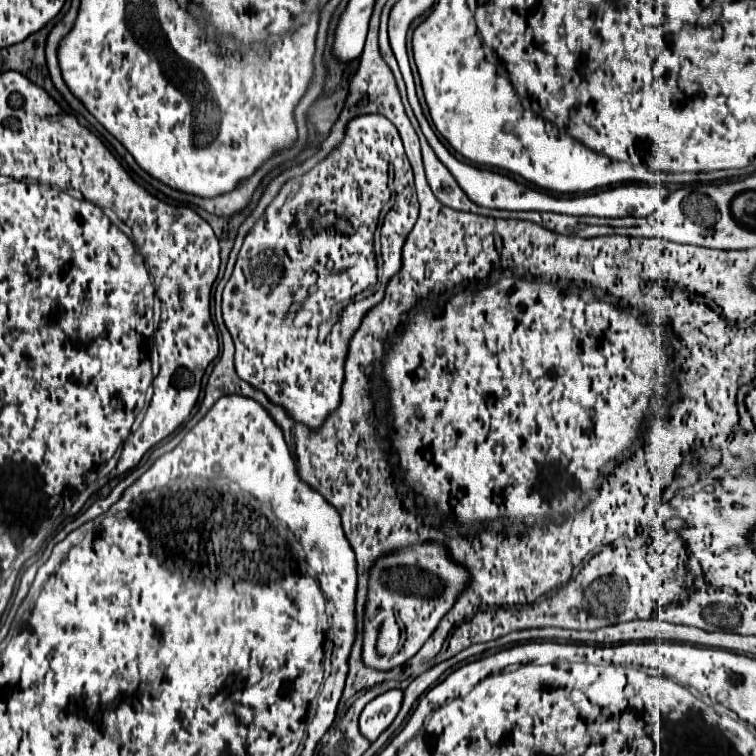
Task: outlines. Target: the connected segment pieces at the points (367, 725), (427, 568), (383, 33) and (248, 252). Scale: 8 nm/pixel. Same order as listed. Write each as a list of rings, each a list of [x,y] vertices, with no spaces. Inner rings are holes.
[[[390,689],[388,693],[382,693],[380,697],[372,699],[362,715],[360,715],[360,731],[370,739],[376,741],[382,731],[390,727],[390,723],[396,719],[400,711],[400,701],[402,701],[404,691],[402,689]]]
[[[424,543],[394,551],[372,567],[362,647],[362,659],[368,667],[394,669],[404,665],[422,647],[424,637],[430,637],[438,621],[452,609],[468,581],[468,573],[444,551],[436,543]]]
[[[386,5],[384,11],[382,11],[382,23],[380,23],[380,51],[382,51],[382,57],[386,57],[386,63],[390,65],[390,69],[394,71],[394,77],[396,77],[396,83],[400,87],[400,93],[402,93],[402,101],[406,103],[406,85],[404,85],[404,79],[400,75],[400,69],[398,69],[398,63],[394,59],[394,53],[390,49],[390,43],[388,43],[388,15],[390,15],[390,9],[392,5]]]
[[[362,115],[362,117],[356,117],[356,119],[352,119],[352,121],[348,123],[346,137],[344,137],[342,145],[340,145],[340,147],[338,147],[330,157],[326,157],[322,163],[318,163],[318,165],[316,165],[312,171],[308,171],[306,175],[296,177],[296,179],[290,179],[290,181],[282,187],[282,191],[278,193],[278,197],[274,199],[274,203],[266,209],[266,215],[264,215],[264,217],[256,223],[256,227],[246,235],[244,245],[242,245],[240,255],[238,255],[238,261],[236,261],[236,267],[234,267],[234,273],[232,273],[232,277],[230,277],[230,281],[226,283],[224,293],[222,293],[222,315],[224,315],[224,323],[226,323],[226,327],[228,327],[228,331],[230,331],[232,339],[234,339],[234,345],[236,345],[236,371],[238,371],[238,375],[240,375],[244,381],[248,381],[252,387],[256,387],[256,389],[264,391],[264,393],[266,393],[266,397],[268,397],[272,403],[286,407],[286,409],[292,413],[292,417],[294,417],[294,419],[298,419],[298,421],[302,421],[302,423],[306,423],[308,427],[314,427],[314,429],[316,429],[316,427],[320,427],[320,423],[328,417],[328,413],[330,413],[330,411],[334,411],[334,409],[336,409],[336,405],[340,403],[340,385],[342,385],[342,379],[344,379],[344,359],[346,359],[346,351],[348,351],[348,341],[350,341],[352,333],[358,329],[358,325],[360,325],[360,321],[362,321],[364,313],[366,313],[372,305],[376,305],[378,301],[382,301],[382,297],[384,297],[384,287],[386,287],[386,285],[384,285],[384,281],[380,281],[380,289],[373,287],[378,281],[377,263],[373,251],[373,239],[366,241],[357,233],[353,233],[352,235],[341,234],[338,232],[336,225],[328,228],[328,231],[318,231],[316,235],[312,235],[312,233],[308,233],[308,231],[306,231],[306,227],[302,227],[302,225],[300,225],[300,215],[302,215],[302,213],[306,213],[306,211],[310,211],[310,209],[314,209],[314,211],[318,211],[318,213],[336,213],[336,215],[340,215],[342,219],[346,219],[348,223],[352,223],[356,229],[358,229],[358,227],[366,227],[366,229],[368,229],[368,233],[370,233],[370,229],[374,227],[375,230],[376,223],[378,223],[378,213],[376,213],[374,205],[378,205],[378,201],[382,201],[382,199],[376,199],[376,193],[378,193],[378,191],[364,191],[364,183],[366,183],[366,181],[378,181],[378,183],[384,183],[384,181],[386,181],[386,175],[388,175],[388,167],[390,167],[390,163],[394,165],[394,191],[396,191],[396,205],[394,205],[394,207],[388,211],[388,215],[384,217],[384,227],[382,227],[382,259],[384,259],[384,277],[388,277],[388,279],[390,279],[394,273],[398,273],[398,269],[400,269],[400,251],[402,251],[402,245],[404,245],[404,241],[406,241],[408,233],[412,231],[412,227],[414,227],[414,223],[416,223],[416,219],[418,219],[418,197],[416,197],[416,189],[414,189],[414,173],[412,173],[410,161],[408,161],[408,157],[406,157],[406,153],[404,153],[404,145],[402,145],[402,139],[400,139],[400,135],[398,135],[398,129],[392,125],[392,121],[384,119],[382,115]],[[368,245],[372,247],[372,255],[374,255],[374,265],[372,265],[372,269],[368,269],[368,265],[364,265],[364,249],[368,249]],[[330,261],[334,263],[334,267],[332,267],[332,269],[328,269],[328,271],[324,271],[324,269],[326,270],[326,263],[330,263]],[[334,268],[344,269],[344,271],[336,273]],[[343,301],[346,301],[346,305],[344,305],[344,309],[340,309],[340,313],[338,313],[338,321],[332,325],[332,331],[328,333],[328,337],[326,337],[326,339],[322,341],[322,345],[320,345],[316,329],[319,331],[319,325],[331,317],[332,307],[336,303]],[[302,303],[303,308],[311,311],[313,317],[306,326],[298,328],[294,325],[294,315],[296,315],[296,313],[294,313],[294,307],[298,309]]]

